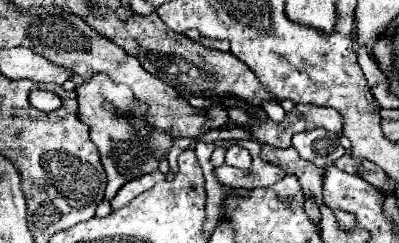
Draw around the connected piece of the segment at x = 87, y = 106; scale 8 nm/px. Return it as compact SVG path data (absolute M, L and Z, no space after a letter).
M96 74L92 80L84 82L76 88L78 102L80 102L80 118L90 126L90 138L96 144L100 152L100 162L108 176L108 186L104 200L112 200L116 192L130 180L148 174L158 168L158 158L150 154L146 144L142 142L140 134L130 134L130 116L126 116L126 110L134 108L134 96L130 88L122 84L114 84L110 78Z

